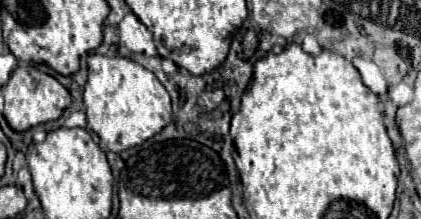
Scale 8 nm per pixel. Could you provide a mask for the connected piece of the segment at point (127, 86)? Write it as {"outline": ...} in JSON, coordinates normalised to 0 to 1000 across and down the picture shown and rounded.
{"outline":[[[209,251],[209,370],[200,388],[209,580],[238,626],[238,667],[285,699],[337,662],[409,553],[404,434],[371,342],[304,260]]]}

